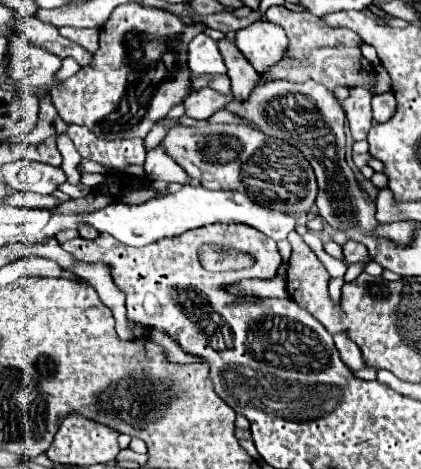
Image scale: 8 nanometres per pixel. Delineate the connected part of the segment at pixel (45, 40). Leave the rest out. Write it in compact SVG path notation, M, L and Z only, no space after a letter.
M32 17L32 19L22 21L22 27L20 27L20 29L22 29L22 33L26 35L26 39L28 39L32 45L36 45L36 47L40 47L40 49L46 49L46 51L58 55L60 59L72 57L72 59L76 59L76 63L78 63L80 67L90 65L92 53L86 51L86 49L82 49L82 45L78 45L78 43L62 37L54 25L42 23L40 19Z

